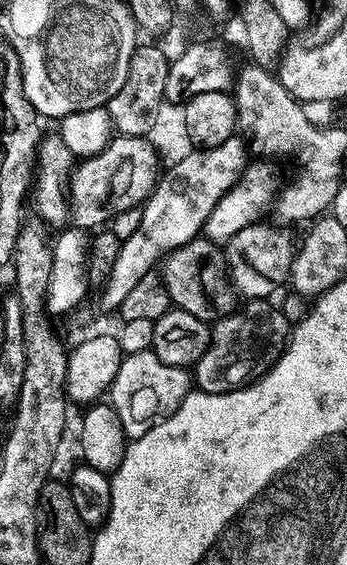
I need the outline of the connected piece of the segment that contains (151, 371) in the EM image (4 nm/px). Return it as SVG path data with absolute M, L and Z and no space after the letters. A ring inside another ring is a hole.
M153 351L130 353L123 358L117 377L111 383L110 404L117 411L125 436L135 439L174 413L193 389L194 377L187 368L162 363Z

